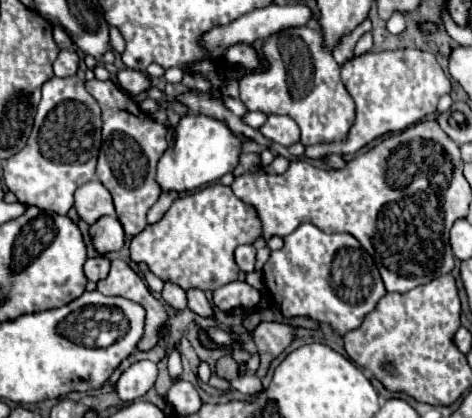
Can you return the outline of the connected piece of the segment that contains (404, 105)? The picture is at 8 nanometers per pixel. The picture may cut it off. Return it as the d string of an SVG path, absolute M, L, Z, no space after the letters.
M394 50L394 52L366 52L354 56L342 64L342 82L356 102L356 122L346 142L340 144L318 144L306 148L304 156L322 160L328 154L348 156L364 148L378 136L388 132L402 132L408 126L420 122L424 116L436 112L440 96L450 94L450 78L436 62L434 54L424 50Z

